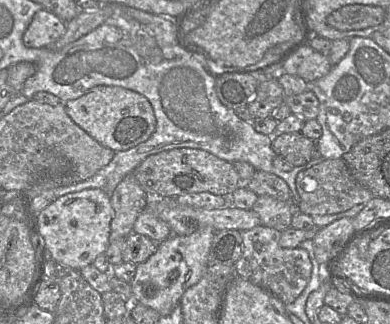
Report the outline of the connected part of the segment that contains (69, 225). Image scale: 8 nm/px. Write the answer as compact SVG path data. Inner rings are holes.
M92 188L54 199L38 214L36 221L48 258L80 271L92 264L97 256L104 254L109 244L112 217L113 208L109 194Z

